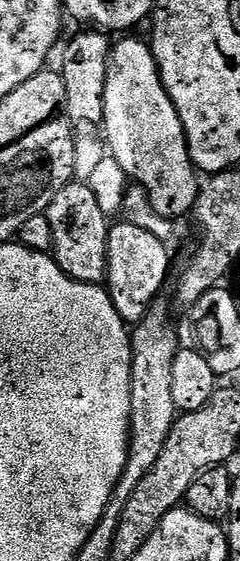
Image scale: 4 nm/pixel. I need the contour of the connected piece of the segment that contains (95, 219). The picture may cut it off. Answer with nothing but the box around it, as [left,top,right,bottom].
[47,180,109,285]

